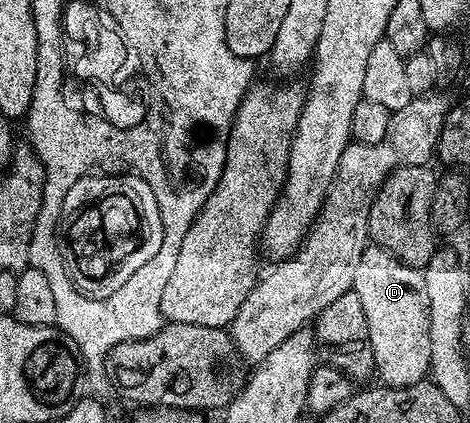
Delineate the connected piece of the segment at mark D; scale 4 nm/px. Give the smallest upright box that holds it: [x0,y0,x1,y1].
[352,245,432,387]

